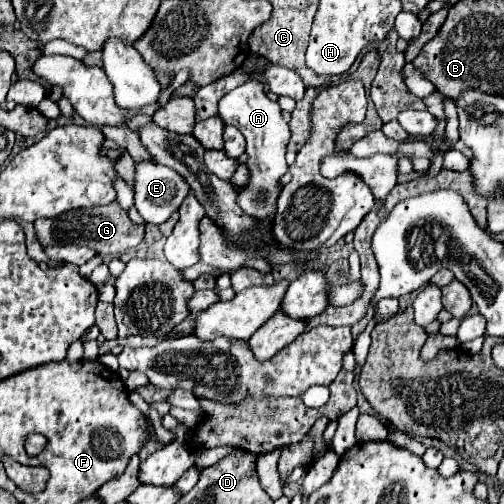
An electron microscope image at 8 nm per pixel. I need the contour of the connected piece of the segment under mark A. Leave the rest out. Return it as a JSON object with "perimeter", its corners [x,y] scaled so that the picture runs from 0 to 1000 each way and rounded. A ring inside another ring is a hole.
{"perimeter":[[[492,159],[480,171],[464,175],[440,198],[433,202],[433,226],[440,230],[444,246],[468,250],[484,274],[488,274],[488,302],[492,302],[492,333],[496,333],[496,361],[488,373],[472,385],[472,405],[476,413],[496,425],[500,433],[528,433],[548,421],[548,397],[556,385],[556,349],[567,345],[571,325],[567,325],[567,286],[575,274],[571,246],[560,238],[556,210],[552,202],[540,202],[528,190],[524,167],[516,159]]]}

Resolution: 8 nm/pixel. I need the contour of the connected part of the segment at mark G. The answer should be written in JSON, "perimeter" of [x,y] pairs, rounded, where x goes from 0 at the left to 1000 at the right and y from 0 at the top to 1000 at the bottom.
{"perimeter":[[[234,401],[214,405],[210,413],[159,413],[127,421],[111,433],[79,433],[67,440],[75,480],[91,488],[115,484],[163,484],[187,492],[194,504],[242,504],[258,492],[270,492],[286,472],[286,448],[266,444],[254,425],[234,409]]]}

